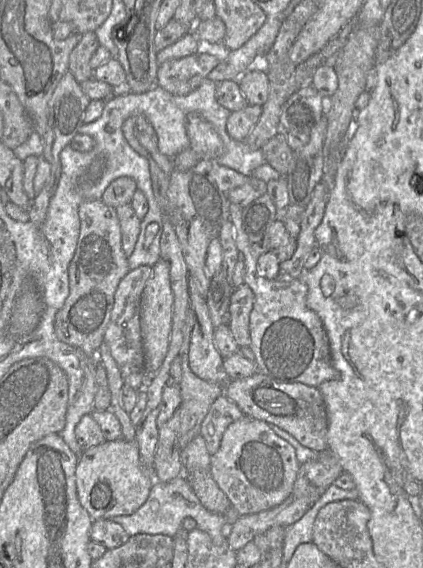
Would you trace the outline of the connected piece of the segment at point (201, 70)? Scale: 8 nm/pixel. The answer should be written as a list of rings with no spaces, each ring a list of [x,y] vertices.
[[[208,53],[168,60],[159,66],[157,84],[171,94],[185,96],[197,89],[220,62]]]

